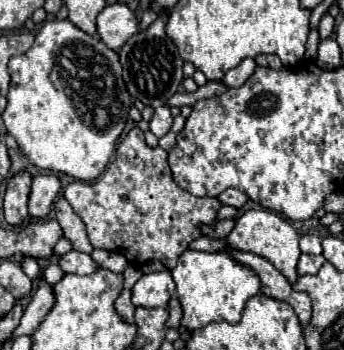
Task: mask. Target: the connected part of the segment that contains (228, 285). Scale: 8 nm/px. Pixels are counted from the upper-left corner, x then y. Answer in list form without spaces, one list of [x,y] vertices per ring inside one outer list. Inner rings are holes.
[[[186,250],[180,256],[180,262],[182,264],[178,264],[172,270],[172,278],[176,284],[180,306],[184,310],[182,326],[188,330],[198,330],[210,322],[222,322],[222,320],[236,324],[242,316],[246,302],[260,292],[258,276],[250,268],[234,262],[226,252],[210,254],[210,252]]]

